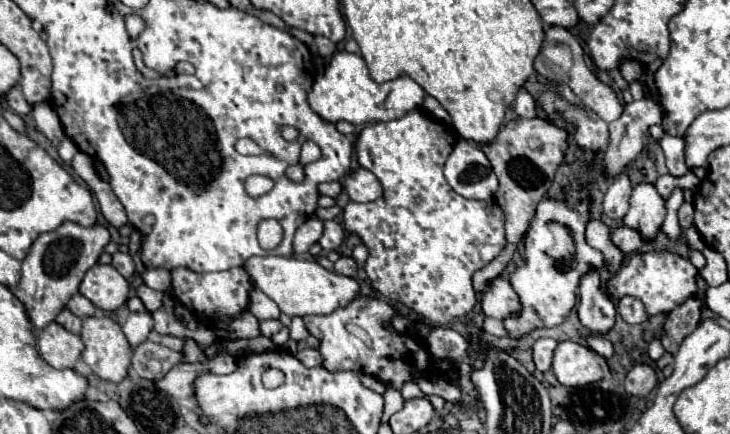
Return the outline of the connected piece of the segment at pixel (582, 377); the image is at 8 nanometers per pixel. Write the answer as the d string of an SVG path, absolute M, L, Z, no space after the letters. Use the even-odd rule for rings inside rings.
M562 341L562 343L558 343L558 347L554 351L552 373L566 387L584 387L588 383L596 383L596 381L602 379L602 367L596 361L596 353L590 347L584 347L584 345L574 343L574 341Z

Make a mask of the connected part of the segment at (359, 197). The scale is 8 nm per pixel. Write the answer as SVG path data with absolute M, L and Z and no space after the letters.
M360 167L356 173L350 173L344 179L344 191L352 201L368 203L368 201L376 201L382 195L382 185L374 173Z

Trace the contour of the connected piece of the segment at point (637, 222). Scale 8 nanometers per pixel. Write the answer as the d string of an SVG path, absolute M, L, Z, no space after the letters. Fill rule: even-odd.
M640 183L630 197L630 209L624 217L624 225L642 233L644 241L654 239L666 217L666 201L656 191L654 183Z

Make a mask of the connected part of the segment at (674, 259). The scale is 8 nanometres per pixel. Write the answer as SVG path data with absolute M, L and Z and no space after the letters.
M668 249L664 251L648 251L648 253L634 253L630 255L628 263L608 279L608 293L612 299L622 299L626 295L636 297L644 303L646 315L660 315L670 313L676 307L680 307L688 297L696 295L698 269L688 263L688 259L680 257L678 253L672 253Z

